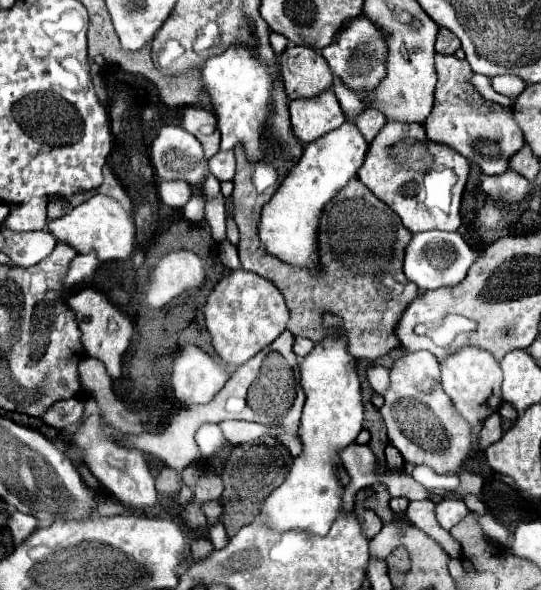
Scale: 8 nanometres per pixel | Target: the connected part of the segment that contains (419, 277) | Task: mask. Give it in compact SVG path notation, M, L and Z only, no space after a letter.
M424 231L416 233L406 247L404 257L404 273L410 281L414 281L420 289L440 289L454 287L464 281L470 265L476 261L478 253L462 239L460 233L446 231Z

